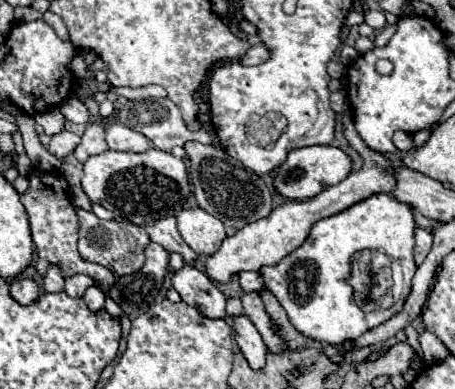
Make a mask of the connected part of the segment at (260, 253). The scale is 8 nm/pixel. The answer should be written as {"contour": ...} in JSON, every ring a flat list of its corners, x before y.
{"contour":[[349,112,341,114,341,122,343,122,343,136,351,144,351,148,355,148,361,154,361,158,363,158,363,168,359,172,355,172,355,174,349,174,343,182,339,182,339,184,335,184,331,188,325,188,319,196,315,196,315,198,311,198,307,202,285,202,283,206,275,208,269,216,265,216,265,218,261,218,257,222,251,222,245,228,241,228,235,236,225,238,221,248,205,260,205,272,207,272,207,276,211,280,221,282,221,284,229,284,231,278,235,274,239,274,239,272,259,270,261,266,277,264,279,260,283,260,287,254,291,254,293,250,297,250,305,242,305,238,309,236,311,226,317,220,321,220,325,216,333,216,333,214,349,208,351,204,355,204,359,200,365,200,371,194,393,192,395,178,391,176,389,160,383,154,373,152,359,138,359,134,355,132,355,126,353,126,353,120,351,120]]}

